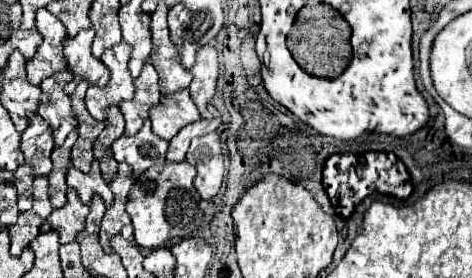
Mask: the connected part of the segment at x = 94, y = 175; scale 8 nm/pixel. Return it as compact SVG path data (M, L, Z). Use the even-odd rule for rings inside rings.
M93 160L91 170L87 174L71 166L67 172L67 186L73 188L79 194L79 200L85 204L91 204L93 196L101 196L105 206L113 204L113 192L109 190L107 182L101 178L101 170L99 170L97 160Z

